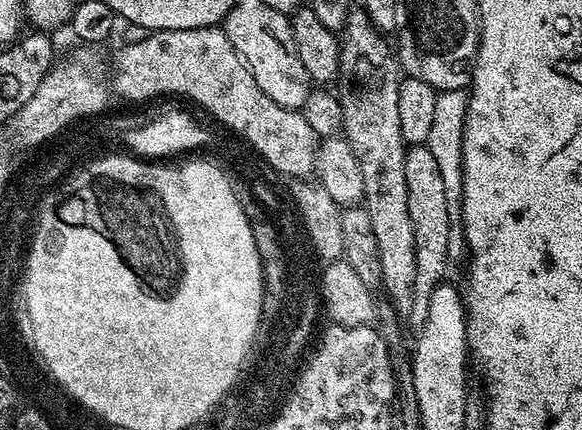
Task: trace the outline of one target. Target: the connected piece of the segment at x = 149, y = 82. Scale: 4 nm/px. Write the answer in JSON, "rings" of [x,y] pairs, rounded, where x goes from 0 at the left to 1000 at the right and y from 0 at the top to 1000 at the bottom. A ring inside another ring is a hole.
{"rings":[[[352,60],[321,70],[268,70],[244,86],[251,88],[220,100],[204,121],[203,137],[192,144],[194,160],[196,153],[203,160],[203,174],[192,181],[192,200],[201,216],[204,209],[223,237],[251,237],[270,219],[314,219],[337,244],[349,247],[368,284],[383,274],[395,291],[409,295],[421,314],[428,342],[481,402],[495,405],[498,414],[526,414],[541,402],[550,321],[519,260],[488,251],[447,214],[447,195],[440,195],[433,167],[423,156],[423,142],[409,128],[405,112],[399,112],[387,67]]]}

